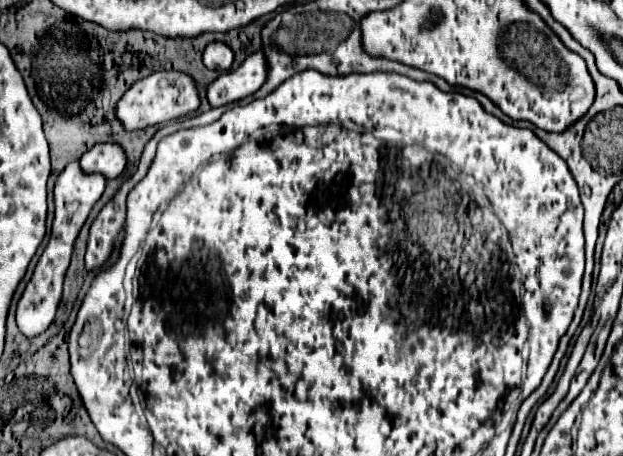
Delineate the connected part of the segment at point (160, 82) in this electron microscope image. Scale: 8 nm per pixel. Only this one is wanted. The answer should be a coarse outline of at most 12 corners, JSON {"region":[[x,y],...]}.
{"region":[[157,71],[117,103],[125,131],[185,117],[199,107],[189,75]]}

